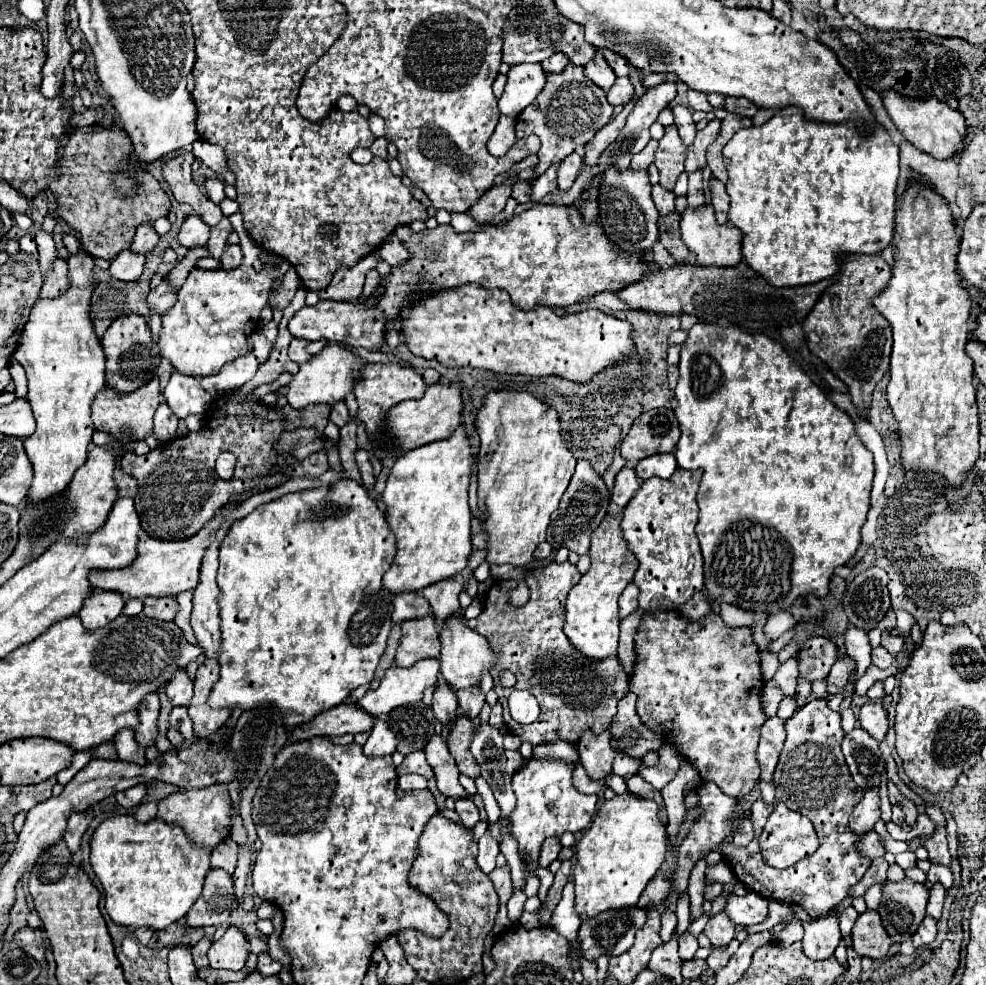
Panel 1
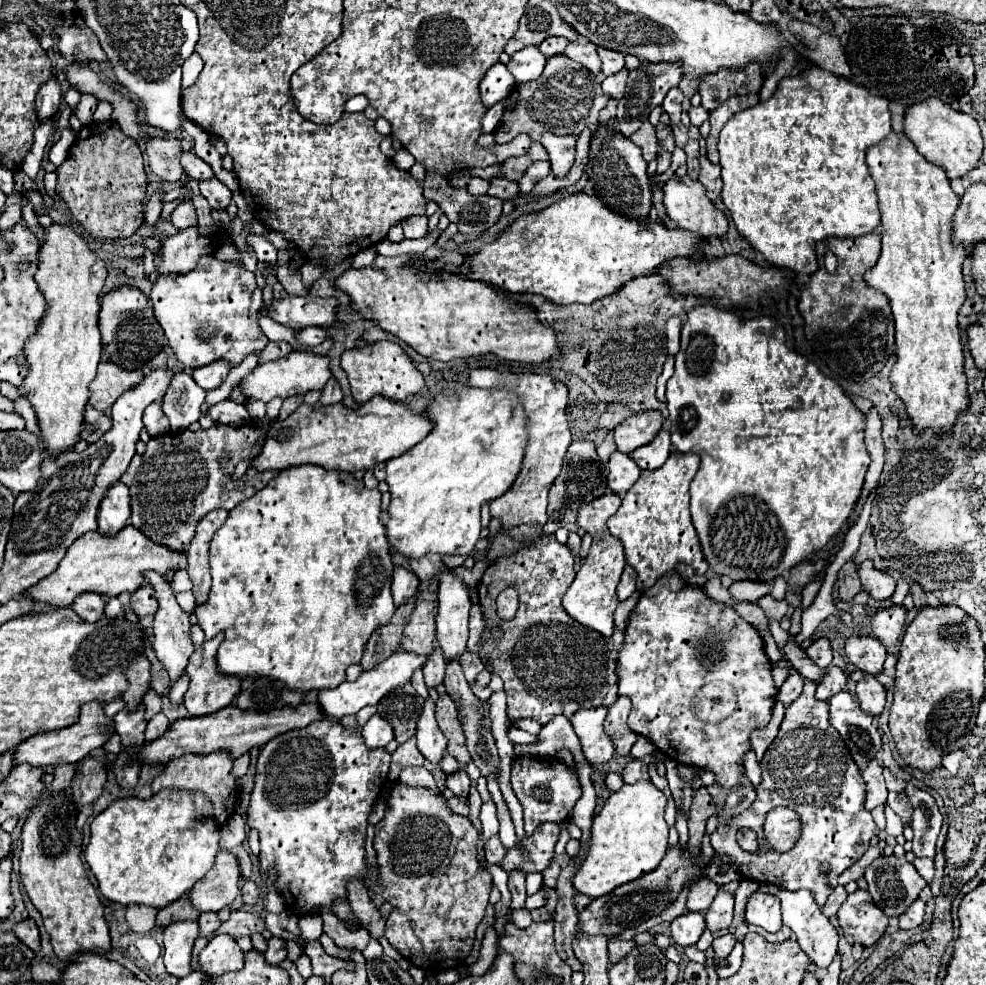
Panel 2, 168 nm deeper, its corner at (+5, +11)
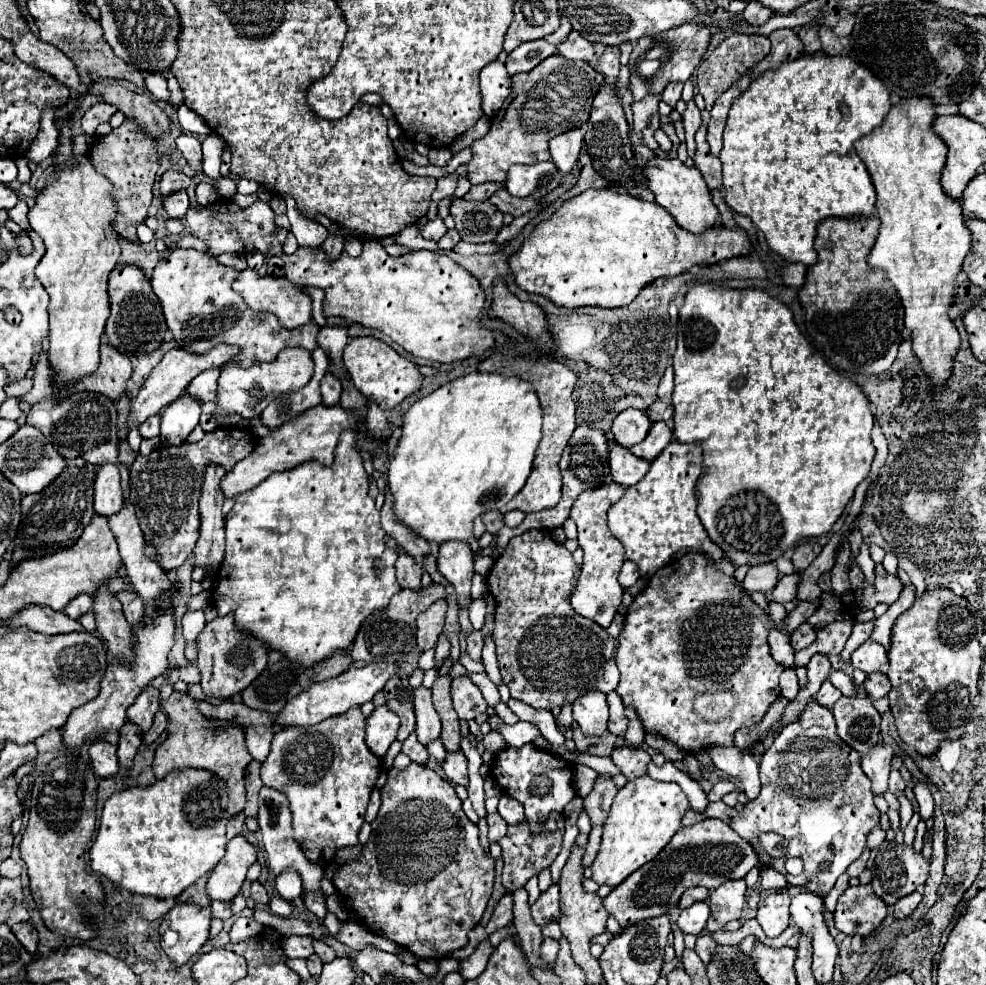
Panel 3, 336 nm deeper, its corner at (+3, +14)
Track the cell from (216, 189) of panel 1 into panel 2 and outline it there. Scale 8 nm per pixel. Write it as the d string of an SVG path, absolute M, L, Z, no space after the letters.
M182 152L182 168L184 168L184 172L192 178L192 180L208 180L208 178L212 178L214 176L214 172L212 172L212 168L202 160L202 158L198 158L194 152Z

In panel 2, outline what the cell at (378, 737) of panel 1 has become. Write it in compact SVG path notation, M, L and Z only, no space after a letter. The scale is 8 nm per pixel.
M374 714L362 728L362 738L370 748L384 748L392 738L394 738L394 730L392 726L380 716Z

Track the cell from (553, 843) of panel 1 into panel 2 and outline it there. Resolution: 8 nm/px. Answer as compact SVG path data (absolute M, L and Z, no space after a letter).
M540 824L532 836L518 840L518 844L506 852L500 868L504 868L508 874L514 870L520 870L524 874L544 872L554 858L554 844L558 840L558 834L558 824Z

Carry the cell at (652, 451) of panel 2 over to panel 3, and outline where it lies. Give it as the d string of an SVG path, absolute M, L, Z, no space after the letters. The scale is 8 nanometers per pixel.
M658 421L658 423L652 423L646 439L642 443L634 445L630 451L636 457L642 457L646 461L654 461L670 443L672 443L672 429L664 421Z

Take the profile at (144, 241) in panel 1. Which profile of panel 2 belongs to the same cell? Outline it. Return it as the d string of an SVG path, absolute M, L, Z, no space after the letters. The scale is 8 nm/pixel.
M154 192L150 196L150 200L146 202L146 214L144 214L144 222L146 224L156 224L162 212L162 204L164 204L164 192Z

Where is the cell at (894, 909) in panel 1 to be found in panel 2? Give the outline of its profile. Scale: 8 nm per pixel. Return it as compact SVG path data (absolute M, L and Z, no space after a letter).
M880 854L864 874L876 906L886 916L900 916L928 882L906 858Z

